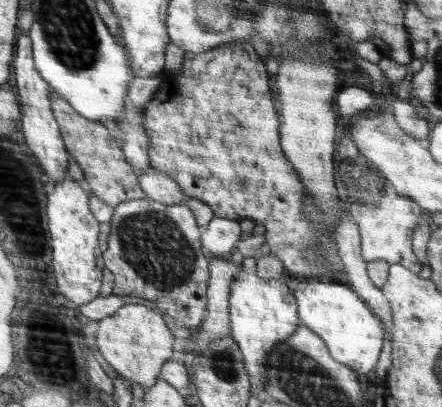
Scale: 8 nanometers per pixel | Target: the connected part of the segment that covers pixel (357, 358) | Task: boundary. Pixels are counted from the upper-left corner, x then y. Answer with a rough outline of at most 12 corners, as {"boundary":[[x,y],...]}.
{"boundary":[[296,280],[299,319],[366,374],[382,326],[345,281]]}

